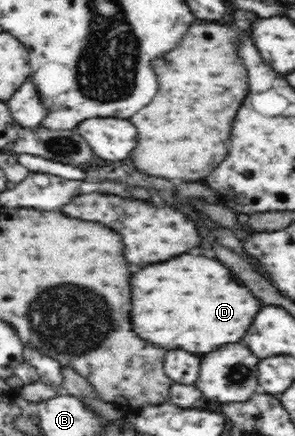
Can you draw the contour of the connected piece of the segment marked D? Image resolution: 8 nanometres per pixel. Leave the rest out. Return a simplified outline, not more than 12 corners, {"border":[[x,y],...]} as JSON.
{"border":[[215,260],[131,274],[143,342],[195,356],[239,342],[259,308]]}

